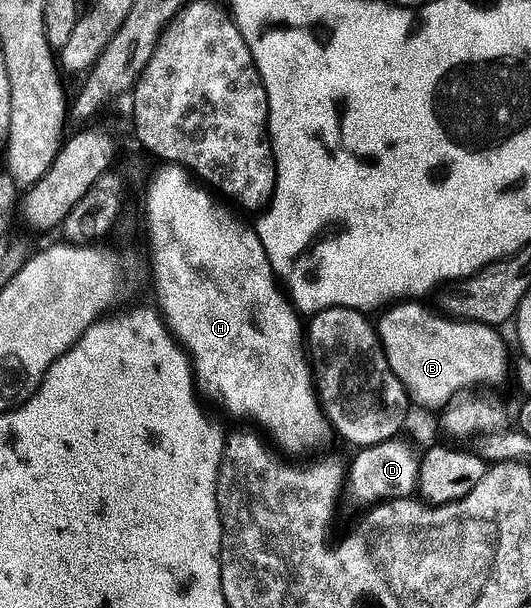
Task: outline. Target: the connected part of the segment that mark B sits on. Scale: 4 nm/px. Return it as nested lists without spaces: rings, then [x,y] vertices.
[[[410,299],[405,303],[394,303],[389,306],[381,314],[382,318],[377,318],[376,328],[378,330],[378,337],[382,340],[384,351],[388,355],[388,363],[392,367],[392,371],[396,371],[396,379],[400,379],[400,383],[404,383],[404,387],[410,393],[410,400],[415,406],[421,406],[423,409],[431,411],[442,411],[447,408],[450,402],[462,394],[467,392],[469,385],[502,385],[511,376],[512,373],[512,356],[506,350],[506,341],[501,337],[499,330],[492,325],[481,325],[480,323],[472,323],[471,321],[459,321],[451,319],[445,315],[439,315],[437,312],[433,313],[430,309],[425,309],[422,303],[417,300]]]

